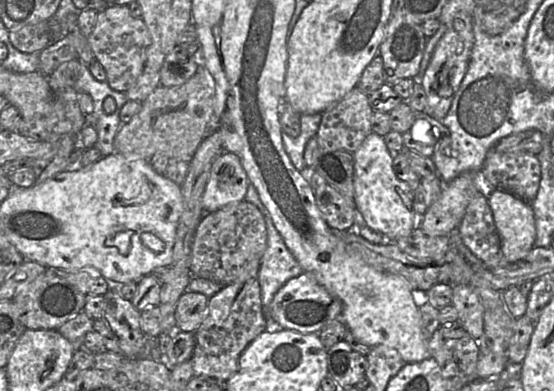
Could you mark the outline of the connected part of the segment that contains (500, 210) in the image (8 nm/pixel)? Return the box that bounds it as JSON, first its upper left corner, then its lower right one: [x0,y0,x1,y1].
[487,189,536,263]

